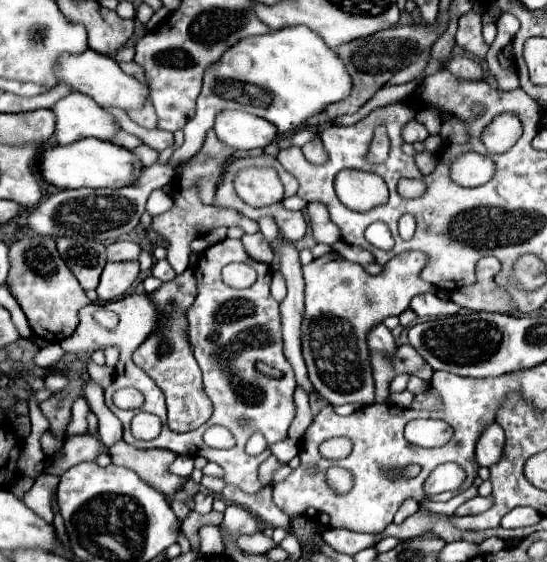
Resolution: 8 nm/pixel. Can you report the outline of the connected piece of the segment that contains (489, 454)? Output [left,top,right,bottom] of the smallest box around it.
[475,423,505,467]

